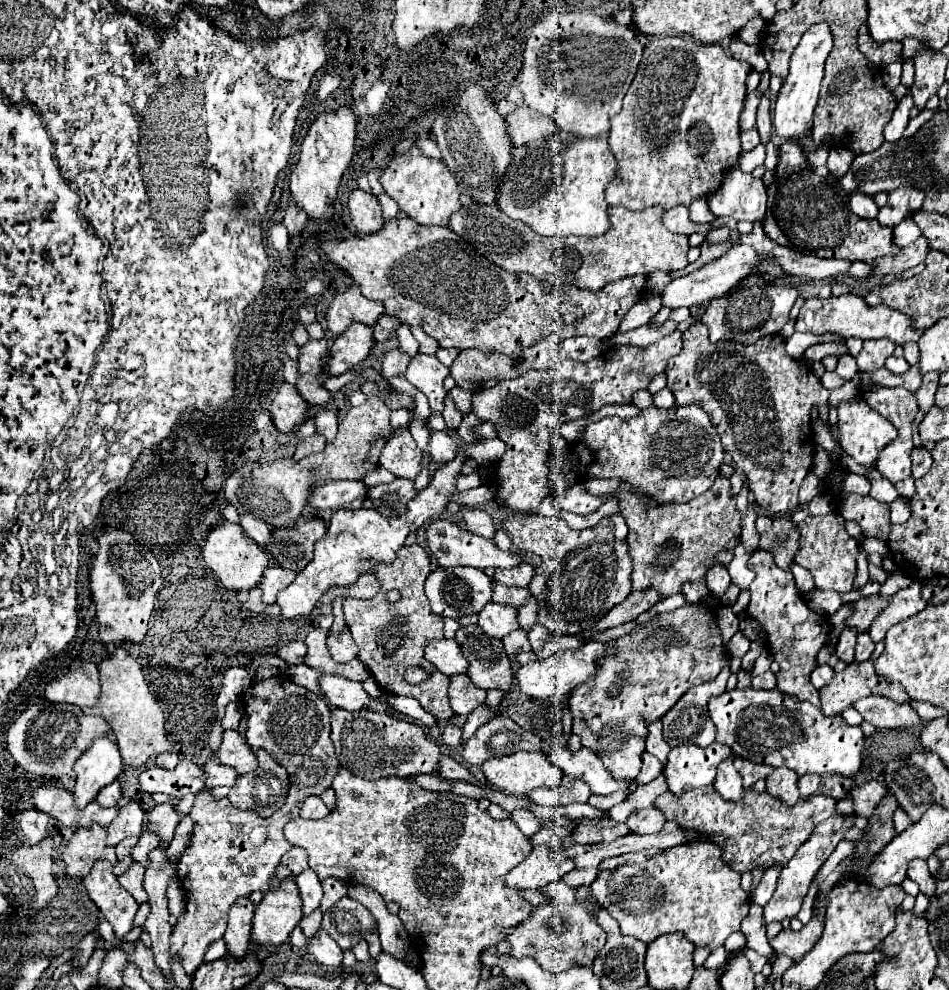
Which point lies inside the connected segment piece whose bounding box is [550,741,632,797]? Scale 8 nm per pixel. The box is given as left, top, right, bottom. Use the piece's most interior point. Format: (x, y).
(582, 765)

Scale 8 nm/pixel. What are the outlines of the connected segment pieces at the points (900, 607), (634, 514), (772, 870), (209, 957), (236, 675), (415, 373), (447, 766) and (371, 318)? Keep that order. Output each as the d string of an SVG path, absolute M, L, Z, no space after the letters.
M912 581L910 587L900 589L894 595L890 595L888 607L884 607L870 623L868 633L872 641L876 643L882 641L892 625L902 623L904 619L910 619L916 611L922 611L926 607L926 601L920 599L920 591L922 591L922 585L918 581Z
M718 475L714 485L708 491L704 491L702 495L698 495L698 497L686 501L686 503L658 503L658 501L652 501L646 495L642 495L642 491L638 491L630 481L622 479L620 487L612 495L592 495L578 483L574 489L570 489L564 495L556 497L556 505L560 509L576 513L576 515L590 515L602 503L606 503L610 497L616 497L620 513L622 513L622 517L626 519L626 525L628 525L626 541L630 545L630 555L632 555L632 561L634 561L632 587L636 591L654 589L658 595L662 595L662 599L666 599L674 593L680 593L686 583L702 581L710 567L714 567L718 563L728 567L730 561L734 559L734 549L740 541L740 517L742 515L736 509L736 499L734 499L734 493L732 493L732 485L724 475Z
M776 865L776 867L768 867L768 869L764 871L764 877L762 877L760 885L756 887L756 891L754 891L754 895L752 895L752 901L754 901L754 903L758 903L758 905L764 907L764 903L770 901L770 895L774 893L774 887L776 887L776 879L778 879L778 875L780 875L778 865Z
M218 939L218 941L214 941L214 943L208 947L204 961L206 961L206 963L212 963L212 961L216 961L216 959L222 959L224 955L226 955L224 941L222 941L222 939Z
M230 667L230 669L226 671L220 693L216 700L217 725L221 726L221 721L225 714L225 706L230 703L230 701L238 701L238 695L242 695L242 691L246 691L248 685L250 685L250 675L248 675L246 669Z
M418 355L416 359L410 361L406 379L418 387L430 401L432 413L442 413L444 411L444 379L450 375L448 367L438 361L436 355Z
M440 755L438 773L440 773L444 779L454 779L454 781L456 781L456 779L464 779L464 781L472 781L472 783L484 787L482 783L478 783L478 781L468 773L466 767L462 767L458 761L454 761L454 759L448 757L448 755Z
M352 285L346 293L336 295L328 313L328 331L340 335L352 323L374 325L384 315L384 305L380 301L372 301L360 293L358 285Z

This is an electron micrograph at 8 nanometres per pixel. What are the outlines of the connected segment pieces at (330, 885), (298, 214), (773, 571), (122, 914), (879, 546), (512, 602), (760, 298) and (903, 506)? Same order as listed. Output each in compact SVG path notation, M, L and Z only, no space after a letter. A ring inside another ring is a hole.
M334 877L322 881L322 887L324 887L324 897L322 897L322 903L320 903L320 911L326 913L336 905L336 901L340 901L346 895L348 887L346 887L344 881L334 879Z
M290 203L288 209L286 209L286 215L284 215L284 221L282 221L284 227L288 229L288 235L290 235L290 237L300 235L302 229L304 229L304 225L306 225L306 221L308 221L306 213L304 213L304 211L298 211L298 209Z
M758 549L752 553L748 567L756 573L756 579L750 583L750 603L746 613L760 625L766 635L766 643L772 659L780 665L778 671L778 689L798 697L800 701L814 703L820 707L820 695L810 683L810 673L818 667L816 653L826 645L830 623L828 617L822 617L804 601L804 595L796 589L794 575L774 563L774 555L770 551Z
M96 861L92 871L84 877L84 885L90 899L102 911L104 919L114 927L116 937L124 941L134 927L138 903L128 891L122 889L112 865L108 861Z
M864 537L862 541L860 541L860 545L862 545L862 549L870 555L870 553L880 553L882 557L884 557L884 553L888 553L888 547L886 547L886 543L882 543L882 541L878 541L878 539L870 539L870 537Z
M494 583L494 603L506 603L514 609L520 609L530 597L528 589L516 589L516 587L502 587L500 583Z
M750 275L744 279L730 295L724 295L720 299L712 299L702 315L702 323L710 329L710 341L718 343L722 339L738 341L738 343L754 343L760 337L778 333L786 321L788 313L796 301L798 293L794 287L776 287L770 285L762 275Z
M898 497L894 503L890 503L890 509L892 509L892 515L890 515L892 525L904 525L912 515L908 499L902 499L902 497Z

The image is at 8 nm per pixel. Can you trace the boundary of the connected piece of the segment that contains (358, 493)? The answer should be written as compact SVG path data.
M328 481L314 489L314 495L310 497L310 507L314 509L342 509L350 501L360 499L368 493L368 487L364 481Z

